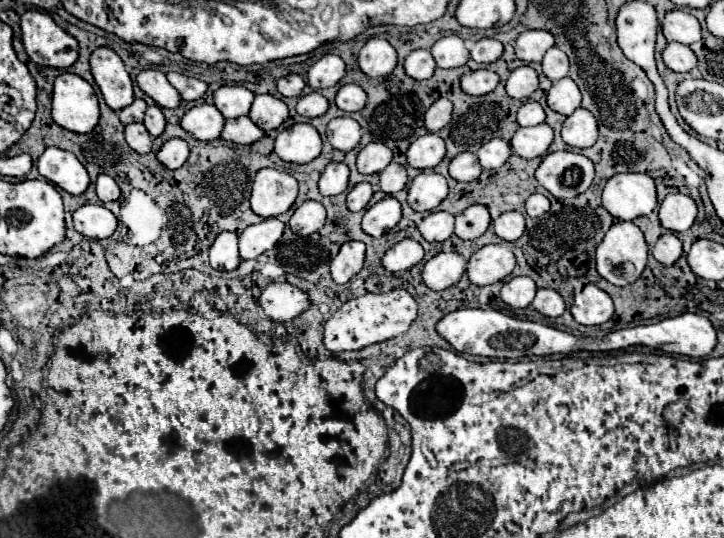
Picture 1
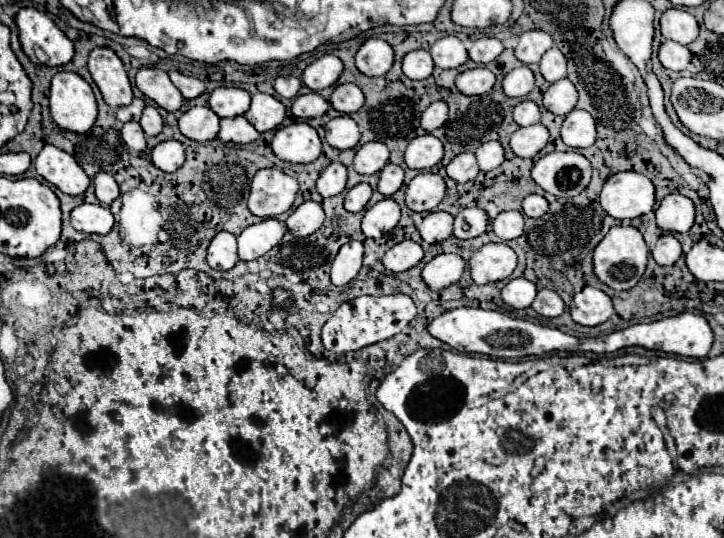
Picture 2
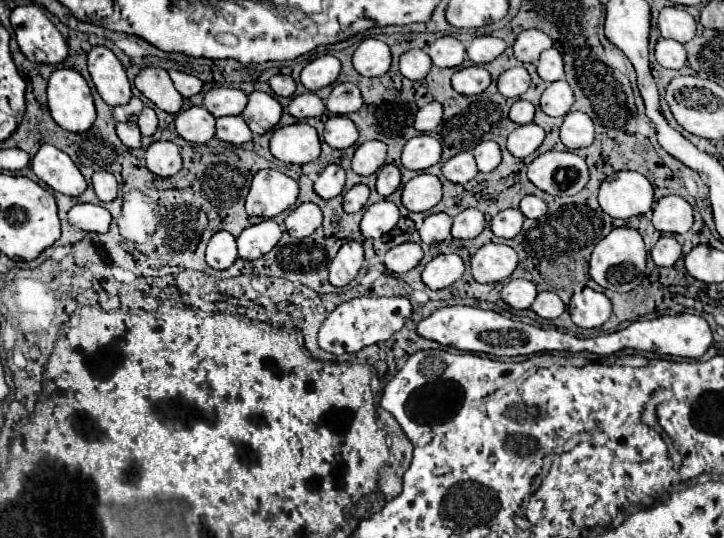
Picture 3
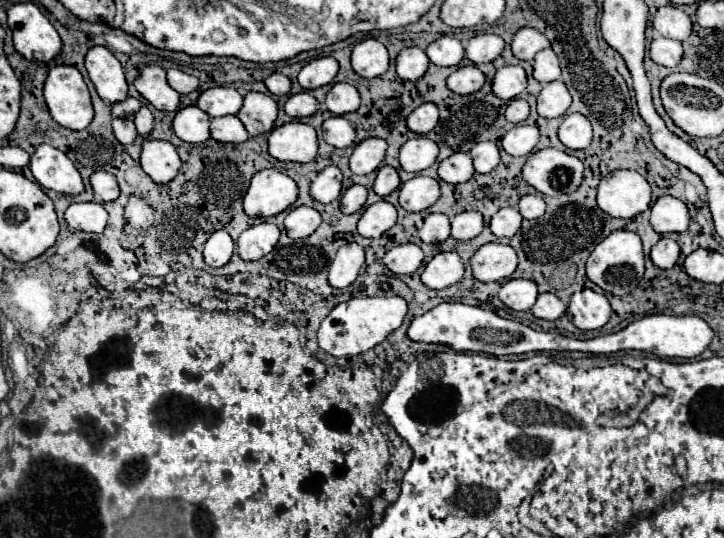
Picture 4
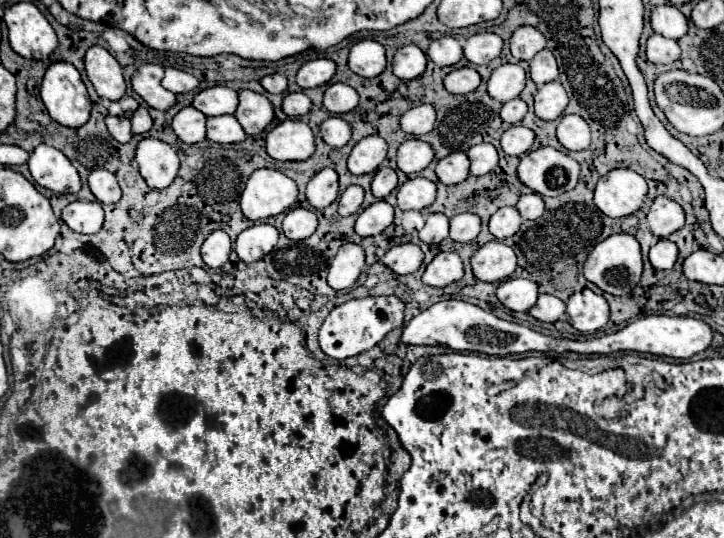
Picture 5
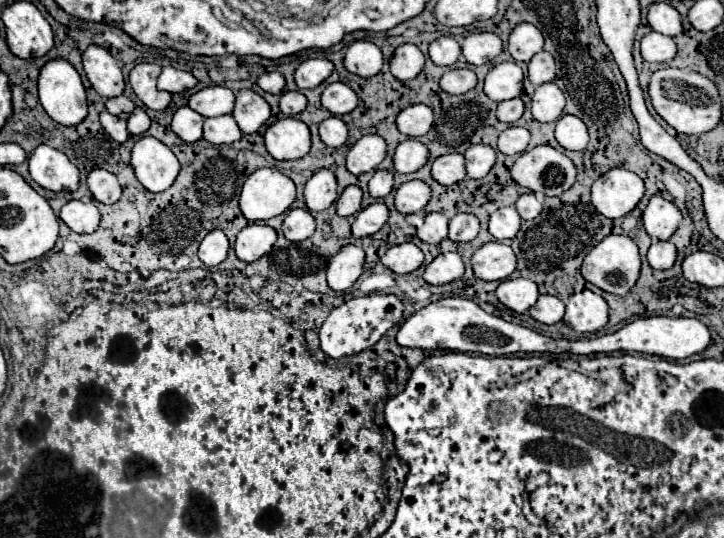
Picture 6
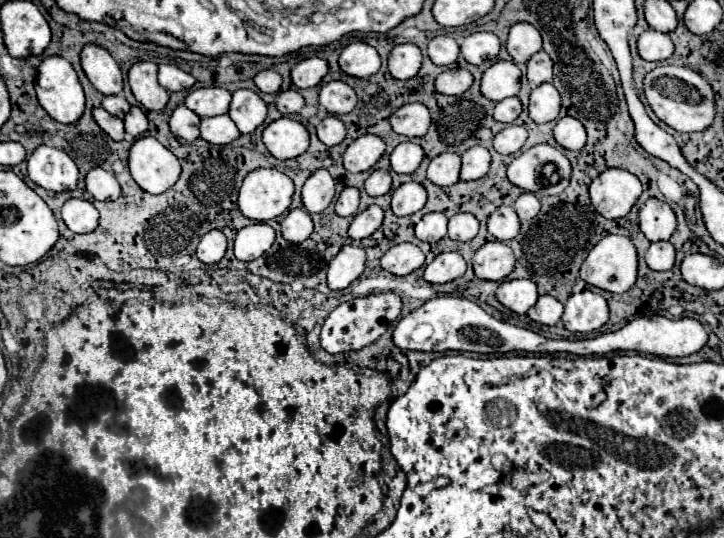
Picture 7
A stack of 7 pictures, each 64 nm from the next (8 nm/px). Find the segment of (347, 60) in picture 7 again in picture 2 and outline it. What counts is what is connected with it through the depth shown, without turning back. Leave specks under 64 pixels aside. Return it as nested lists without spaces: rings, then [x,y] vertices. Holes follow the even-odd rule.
[[[380,38],[366,40],[358,54],[356,54],[356,66],[366,76],[384,76],[394,64],[394,50],[388,42]]]

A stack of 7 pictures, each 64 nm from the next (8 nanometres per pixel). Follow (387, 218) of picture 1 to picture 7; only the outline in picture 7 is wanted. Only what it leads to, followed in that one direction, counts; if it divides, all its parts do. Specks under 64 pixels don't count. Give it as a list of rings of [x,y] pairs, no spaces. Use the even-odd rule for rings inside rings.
[[[368,206],[364,212],[354,216],[348,234],[350,234],[352,240],[368,238],[380,228],[382,220],[384,220],[384,210],[380,206]]]

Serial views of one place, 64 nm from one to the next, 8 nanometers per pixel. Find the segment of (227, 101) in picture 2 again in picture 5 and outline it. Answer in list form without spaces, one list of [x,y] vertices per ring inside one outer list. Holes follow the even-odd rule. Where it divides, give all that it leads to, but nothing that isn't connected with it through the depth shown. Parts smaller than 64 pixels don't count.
[[[212,86],[196,94],[192,106],[206,116],[234,114],[238,108],[238,92],[228,86]]]

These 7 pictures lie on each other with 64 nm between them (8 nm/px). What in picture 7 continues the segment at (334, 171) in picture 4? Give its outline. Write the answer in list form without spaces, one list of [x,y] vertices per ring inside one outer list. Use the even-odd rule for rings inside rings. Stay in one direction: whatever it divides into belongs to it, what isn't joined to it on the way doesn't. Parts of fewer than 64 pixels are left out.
[[[316,170],[302,188],[302,202],[304,208],[312,212],[322,212],[330,206],[336,194],[336,182],[332,180],[328,170]]]

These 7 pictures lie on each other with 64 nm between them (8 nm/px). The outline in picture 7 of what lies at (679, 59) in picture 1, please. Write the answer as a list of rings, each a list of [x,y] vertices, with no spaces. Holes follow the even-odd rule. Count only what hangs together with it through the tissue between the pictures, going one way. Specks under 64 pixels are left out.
[[[646,30],[638,38],[638,52],[644,60],[648,62],[662,62],[668,60],[674,54],[674,44],[668,34],[656,32],[656,30]]]

